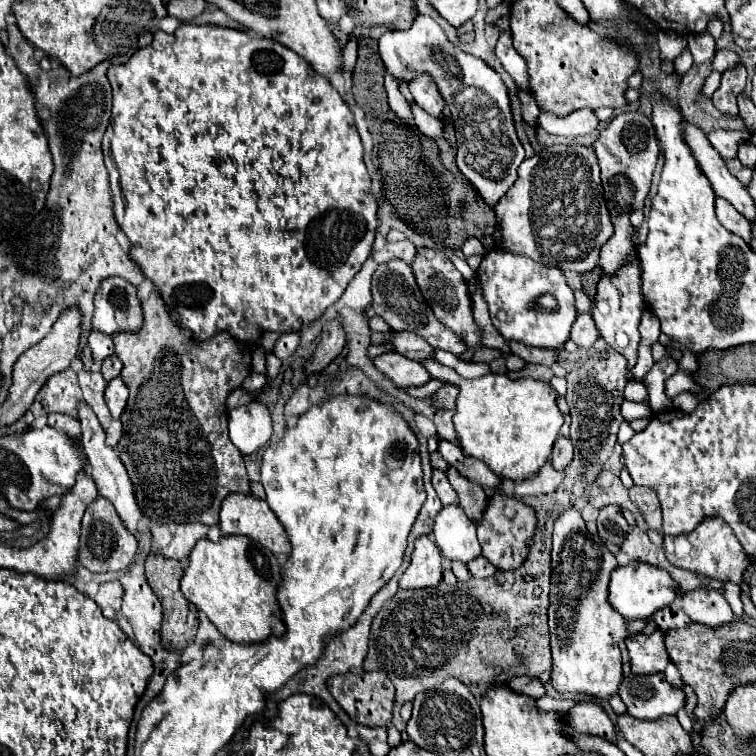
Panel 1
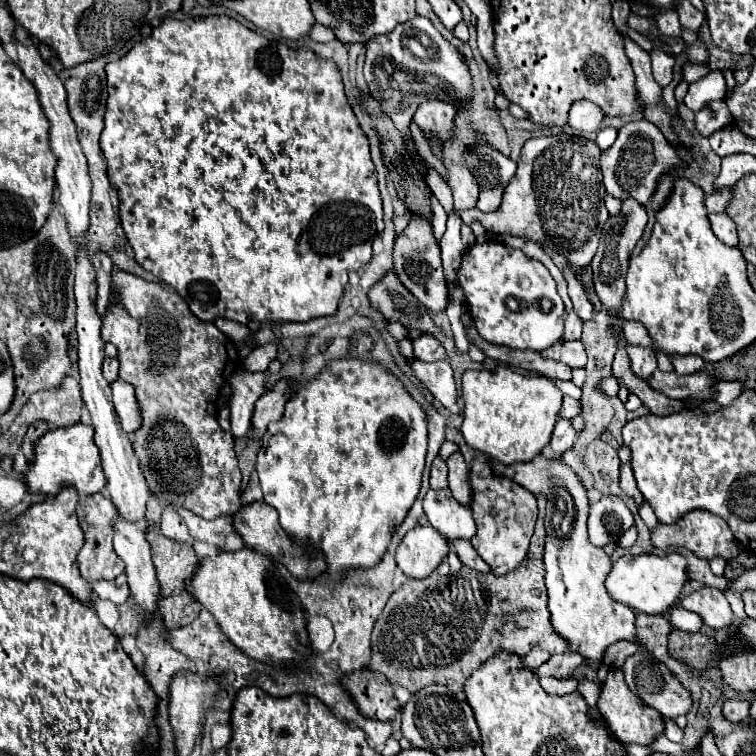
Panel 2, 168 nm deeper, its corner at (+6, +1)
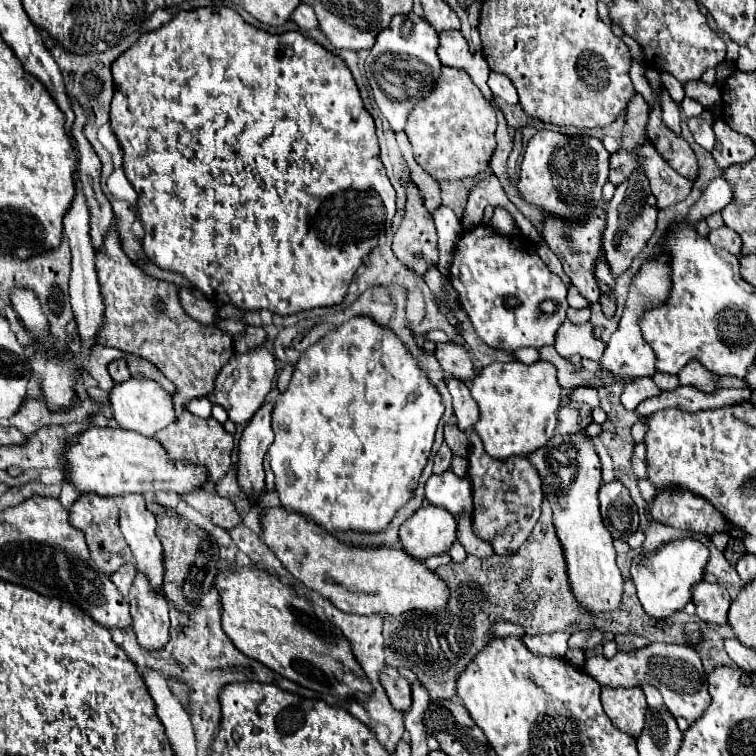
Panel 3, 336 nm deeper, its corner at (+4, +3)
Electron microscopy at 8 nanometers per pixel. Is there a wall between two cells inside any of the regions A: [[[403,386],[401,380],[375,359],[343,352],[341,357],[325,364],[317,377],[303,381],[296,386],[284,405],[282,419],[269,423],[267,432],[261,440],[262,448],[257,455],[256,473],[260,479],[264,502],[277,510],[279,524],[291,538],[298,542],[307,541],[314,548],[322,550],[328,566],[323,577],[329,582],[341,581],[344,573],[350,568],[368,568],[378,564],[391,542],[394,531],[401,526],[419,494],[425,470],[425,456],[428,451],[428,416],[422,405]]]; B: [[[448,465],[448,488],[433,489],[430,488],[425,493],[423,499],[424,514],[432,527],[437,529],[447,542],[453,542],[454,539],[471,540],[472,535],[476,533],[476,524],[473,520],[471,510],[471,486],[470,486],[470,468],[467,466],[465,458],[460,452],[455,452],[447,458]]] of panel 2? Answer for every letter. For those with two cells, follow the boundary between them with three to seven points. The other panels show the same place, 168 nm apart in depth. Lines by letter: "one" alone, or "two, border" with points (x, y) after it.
A: one
B: two, border (449, 488), (451, 494), (459, 502), (469, 505)

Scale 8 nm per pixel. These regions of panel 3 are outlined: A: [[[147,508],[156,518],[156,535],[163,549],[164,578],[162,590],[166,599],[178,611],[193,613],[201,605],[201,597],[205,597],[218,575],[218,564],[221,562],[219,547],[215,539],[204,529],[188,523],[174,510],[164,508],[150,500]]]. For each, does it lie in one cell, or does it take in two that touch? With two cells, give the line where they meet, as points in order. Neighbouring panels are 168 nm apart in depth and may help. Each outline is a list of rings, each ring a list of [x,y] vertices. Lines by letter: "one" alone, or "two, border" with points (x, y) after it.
A: one

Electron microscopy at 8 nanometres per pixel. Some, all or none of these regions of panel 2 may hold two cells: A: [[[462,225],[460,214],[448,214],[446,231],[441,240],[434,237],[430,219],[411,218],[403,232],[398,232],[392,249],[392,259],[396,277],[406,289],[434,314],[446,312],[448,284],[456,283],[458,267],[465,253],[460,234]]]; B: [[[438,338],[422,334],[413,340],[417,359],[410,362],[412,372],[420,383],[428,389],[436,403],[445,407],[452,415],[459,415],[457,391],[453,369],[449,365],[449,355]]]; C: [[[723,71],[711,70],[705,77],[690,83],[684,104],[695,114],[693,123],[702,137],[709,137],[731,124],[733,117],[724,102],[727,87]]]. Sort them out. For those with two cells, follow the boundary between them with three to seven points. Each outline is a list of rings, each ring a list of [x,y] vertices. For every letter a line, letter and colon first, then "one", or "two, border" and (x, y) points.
A: two, border (438, 240), (444, 280), (447, 284)
B: two, border (417, 358), (426, 361), (439, 360), (447, 362)
C: two, border (723, 100), (710, 100), (694, 113)

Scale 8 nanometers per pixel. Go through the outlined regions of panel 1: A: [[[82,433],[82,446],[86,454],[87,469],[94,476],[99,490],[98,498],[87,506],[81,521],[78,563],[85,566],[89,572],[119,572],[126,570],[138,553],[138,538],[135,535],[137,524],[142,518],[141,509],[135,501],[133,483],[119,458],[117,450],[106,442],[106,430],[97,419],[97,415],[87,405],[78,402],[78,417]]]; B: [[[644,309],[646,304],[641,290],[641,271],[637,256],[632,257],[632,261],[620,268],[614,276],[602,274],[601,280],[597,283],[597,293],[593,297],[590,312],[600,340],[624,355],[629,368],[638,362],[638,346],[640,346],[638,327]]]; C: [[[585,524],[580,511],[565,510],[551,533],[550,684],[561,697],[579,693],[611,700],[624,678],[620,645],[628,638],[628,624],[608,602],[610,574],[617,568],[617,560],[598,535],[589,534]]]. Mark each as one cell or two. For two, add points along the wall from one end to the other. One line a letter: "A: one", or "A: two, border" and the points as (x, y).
A: two, border (100, 495), (103, 495), (112, 504), (120, 519), (134, 533)
B: one
C: one

